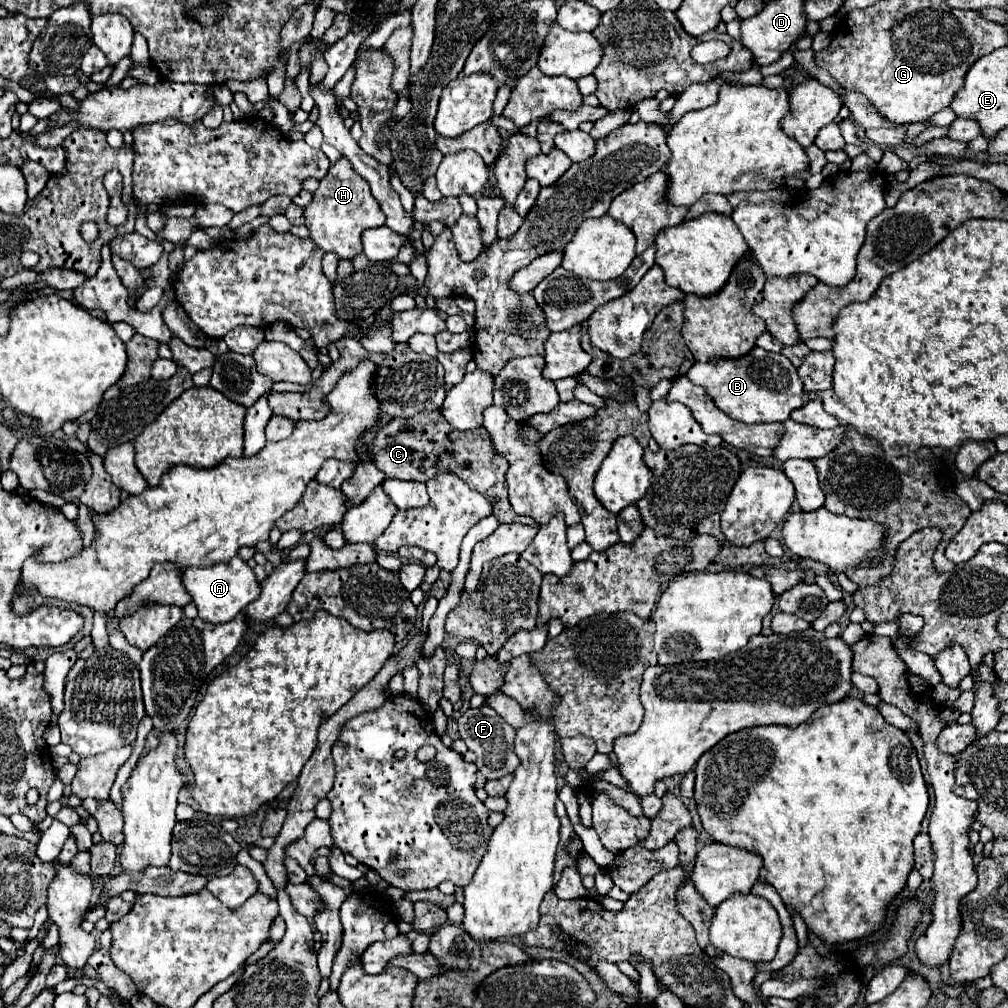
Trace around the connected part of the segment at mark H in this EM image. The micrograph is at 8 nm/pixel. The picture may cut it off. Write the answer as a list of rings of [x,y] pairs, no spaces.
[[[344,156],[336,164],[332,164],[328,176],[320,180],[312,202],[304,208],[304,218],[314,244],[324,252],[336,252],[340,258],[354,258],[356,254],[360,254],[360,234],[368,228],[382,226],[386,220],[384,212],[380,212],[380,204],[376,204],[376,198],[370,194],[368,182],[352,172],[352,164],[348,164]]]

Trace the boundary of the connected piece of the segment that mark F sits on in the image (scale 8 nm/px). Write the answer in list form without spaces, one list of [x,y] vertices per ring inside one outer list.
[[[480,706],[480,708],[468,708],[462,718],[458,720],[458,728],[460,728],[460,736],[462,740],[466,742],[468,750],[472,750],[478,760],[476,760],[476,766],[478,766],[478,772],[492,780],[492,778],[502,778],[506,774],[512,774],[518,766],[520,766],[520,760],[514,752],[514,728],[508,726],[504,722],[504,718],[490,706]]]

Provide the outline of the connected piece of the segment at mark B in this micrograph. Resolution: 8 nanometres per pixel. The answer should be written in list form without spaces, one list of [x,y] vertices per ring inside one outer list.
[[[758,346],[738,360],[718,360],[716,364],[696,362],[686,376],[694,384],[704,386],[722,412],[746,424],[784,422],[790,418],[792,410],[808,404],[810,400],[792,362],[782,354],[772,354]]]

